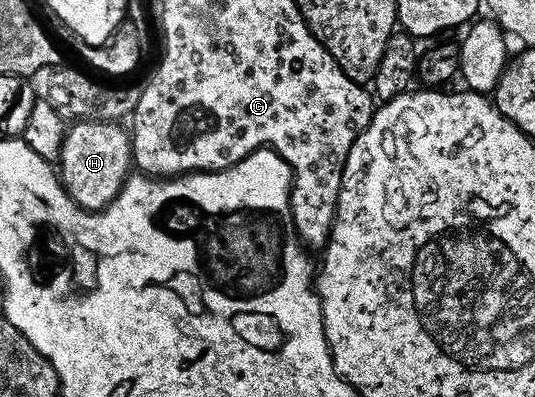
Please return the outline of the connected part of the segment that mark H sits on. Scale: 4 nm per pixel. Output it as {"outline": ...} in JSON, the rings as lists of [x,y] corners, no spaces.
{"outline":[[[75,121],[66,128],[59,176],[65,194],[80,209],[106,209],[125,186],[125,178],[131,173],[133,146],[130,134],[126,130],[124,133],[121,127],[116,121]]]}

